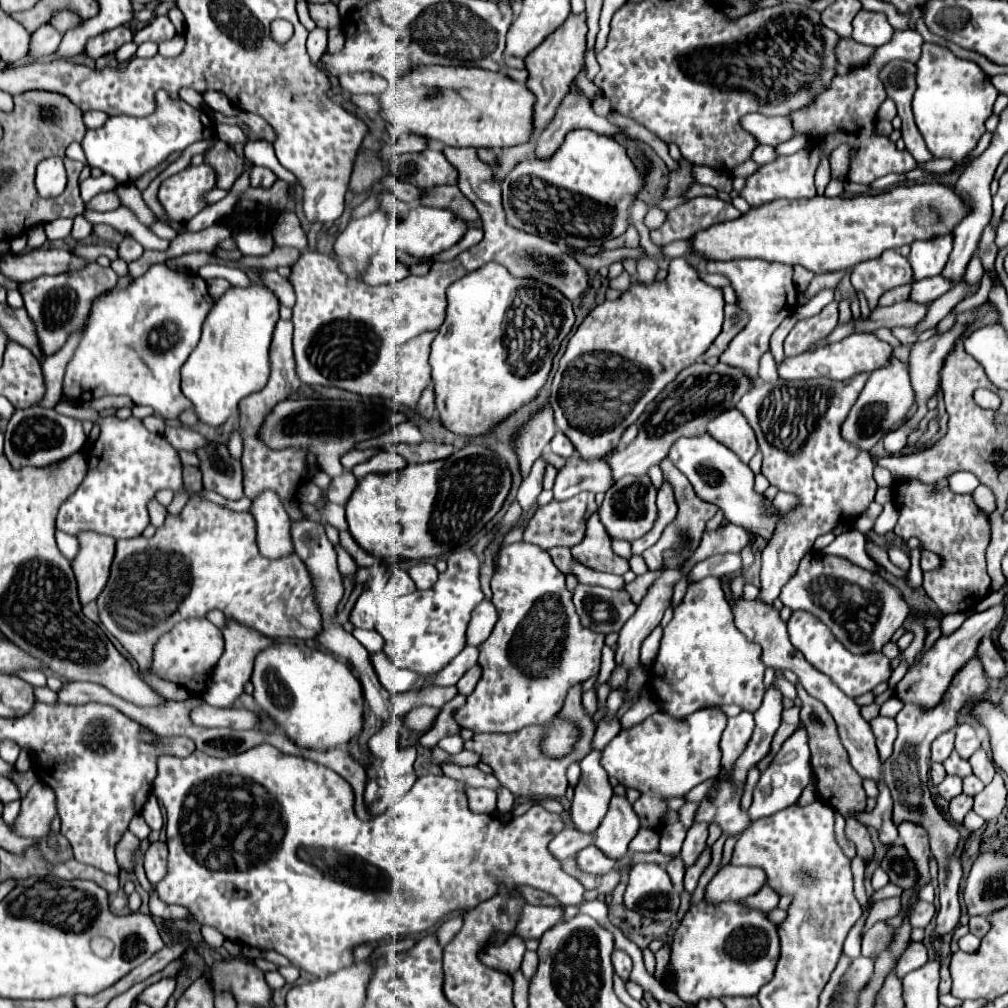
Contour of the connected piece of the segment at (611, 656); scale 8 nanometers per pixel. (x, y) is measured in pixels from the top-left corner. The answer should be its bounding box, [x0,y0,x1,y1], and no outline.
[594,647,615,690]

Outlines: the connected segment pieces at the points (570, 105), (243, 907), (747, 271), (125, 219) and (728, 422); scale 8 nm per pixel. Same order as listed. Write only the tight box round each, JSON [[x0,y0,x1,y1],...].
[[535,93,623,159],[153,743,585,977],[705,259,797,387],[85,207,169,251],[707,409,757,463]]

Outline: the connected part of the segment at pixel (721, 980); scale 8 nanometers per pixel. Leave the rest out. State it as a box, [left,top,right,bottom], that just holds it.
[667,899,779,1005]

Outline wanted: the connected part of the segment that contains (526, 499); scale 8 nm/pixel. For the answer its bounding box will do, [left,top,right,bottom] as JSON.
[517,459,545,515]

